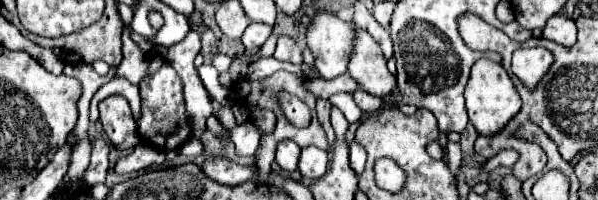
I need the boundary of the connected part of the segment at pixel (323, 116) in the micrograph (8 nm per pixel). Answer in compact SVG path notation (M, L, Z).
M318 99L318 105L316 105L316 111L318 111L318 121L322 123L322 129L326 131L326 139L330 143L330 147L334 145L334 129L330 125L330 103L324 101L324 99Z

